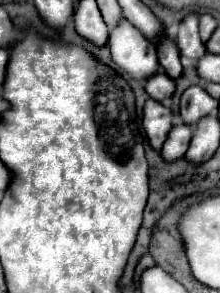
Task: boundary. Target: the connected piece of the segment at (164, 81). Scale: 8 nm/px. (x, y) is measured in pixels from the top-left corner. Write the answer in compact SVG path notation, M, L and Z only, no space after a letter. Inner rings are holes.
M157 72L155 76L151 76L151 80L147 80L145 92L149 94L149 98L153 98L157 102L163 102L165 98L173 96L175 82L169 76L165 76L163 72Z

